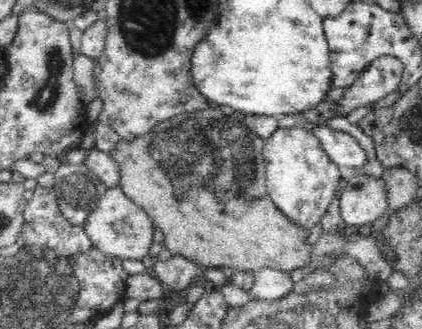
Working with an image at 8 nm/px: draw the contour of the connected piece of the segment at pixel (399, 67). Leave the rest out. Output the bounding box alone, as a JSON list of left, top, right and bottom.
[337,56,403,117]

